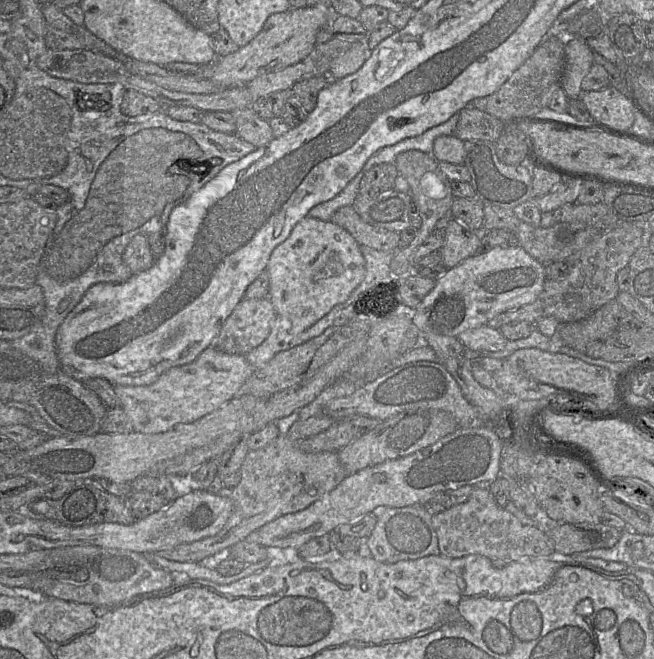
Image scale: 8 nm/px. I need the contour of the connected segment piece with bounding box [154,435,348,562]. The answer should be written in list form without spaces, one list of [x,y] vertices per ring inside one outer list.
[[[279,435],[268,445],[257,450],[249,450],[241,468],[241,481],[234,488],[221,488],[218,495],[229,497],[234,502],[234,510],[224,527],[214,536],[203,538],[190,543],[179,544],[173,548],[160,550],[154,555],[178,562],[200,562],[202,559],[215,555],[224,549],[243,541],[251,532],[259,529],[272,520],[289,513],[305,509],[321,498],[325,493],[334,489],[348,473],[340,463],[337,452],[305,453],[286,435]]]

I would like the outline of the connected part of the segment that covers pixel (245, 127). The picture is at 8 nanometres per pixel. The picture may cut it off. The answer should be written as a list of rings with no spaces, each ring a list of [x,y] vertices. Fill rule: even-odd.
[[[239,108],[230,113],[235,119],[235,134],[256,148],[267,145],[275,138],[269,121],[258,117],[250,108]]]

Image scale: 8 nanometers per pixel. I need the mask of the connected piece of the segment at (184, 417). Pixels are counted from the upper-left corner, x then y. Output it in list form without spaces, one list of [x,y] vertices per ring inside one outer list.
[[[208,347],[191,363],[167,370],[150,385],[115,385],[113,388],[120,401],[120,408],[132,422],[134,432],[158,434],[168,431],[179,424],[194,422],[233,399],[253,370],[254,368],[243,355],[229,354]]]

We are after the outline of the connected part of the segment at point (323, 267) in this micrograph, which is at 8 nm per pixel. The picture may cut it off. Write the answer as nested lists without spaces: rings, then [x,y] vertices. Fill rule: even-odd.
[[[304,217],[292,229],[289,237],[271,253],[267,267],[269,299],[277,316],[290,323],[291,333],[298,334],[323,318],[332,308],[344,304],[351,293],[363,281],[365,260],[357,241],[342,227],[331,221]]]

